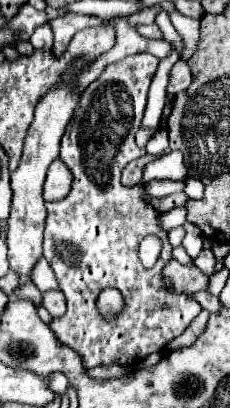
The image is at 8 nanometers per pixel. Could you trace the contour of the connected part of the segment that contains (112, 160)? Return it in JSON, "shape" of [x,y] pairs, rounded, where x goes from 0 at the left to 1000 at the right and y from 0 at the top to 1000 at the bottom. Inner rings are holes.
{"shape":[[[661,132],[557,137],[461,162],[435,191],[357,225],[313,299],[270,333],[278,402],[322,426],[313,466],[278,490],[200,500],[191,632],[243,672],[291,752],[278,775],[226,779],[217,804],[278,848],[357,873],[383,902],[591,892],[783,824],[878,760],[835,730],[757,725],[713,706],[704,652],[748,632],[730,574],[678,549],[670,510],[626,495],[626,461],[548,461],[522,446],[530,412],[635,377],[591,358],[583,328],[609,314],[678,167],[687,142]],[[643,574],[704,588],[696,632],[661,657],[626,657],[600,632],[600,598]],[[452,706],[504,706],[548,730],[548,755],[496,789],[461,789],[417,760],[417,730]]]}

